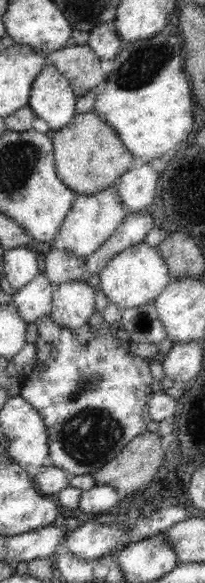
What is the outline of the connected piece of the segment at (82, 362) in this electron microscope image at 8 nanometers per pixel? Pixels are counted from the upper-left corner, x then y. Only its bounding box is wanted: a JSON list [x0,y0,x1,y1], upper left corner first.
[20,314,153,475]

